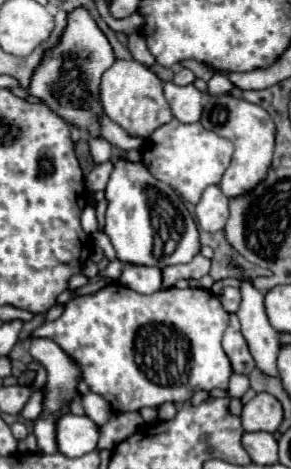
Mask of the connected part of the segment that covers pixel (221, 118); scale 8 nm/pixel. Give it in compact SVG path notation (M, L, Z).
M207 96L203 104L201 124L205 124L205 128L209 128L211 132L217 132L219 136L231 140L235 146L231 164L225 170L223 180L219 184L225 196L233 198L233 196L239 196L241 192L249 192L253 184L259 184L265 178L265 172L273 156L275 124L261 106L251 104L243 98L233 98L233 96Z

